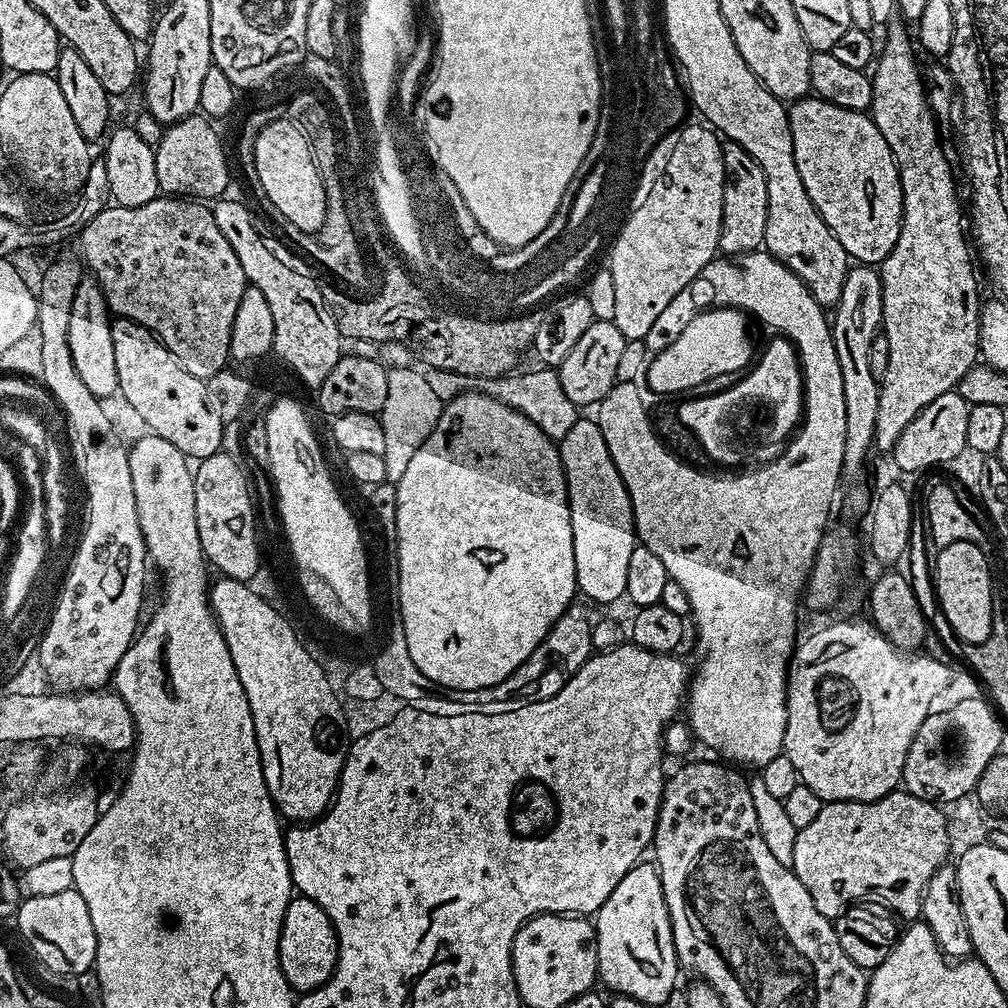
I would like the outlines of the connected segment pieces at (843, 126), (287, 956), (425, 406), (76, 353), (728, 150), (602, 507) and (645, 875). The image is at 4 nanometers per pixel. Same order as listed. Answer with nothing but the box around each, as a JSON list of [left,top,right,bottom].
[[788,98,904,266],[280,895,338,994],[378,367,442,482],[70,278,120,398],[719,142,766,257],[558,418,638,606],[595,862,678,1006]]

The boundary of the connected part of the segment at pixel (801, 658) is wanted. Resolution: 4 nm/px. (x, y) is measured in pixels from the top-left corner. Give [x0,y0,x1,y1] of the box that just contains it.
[783,619,946,802]

